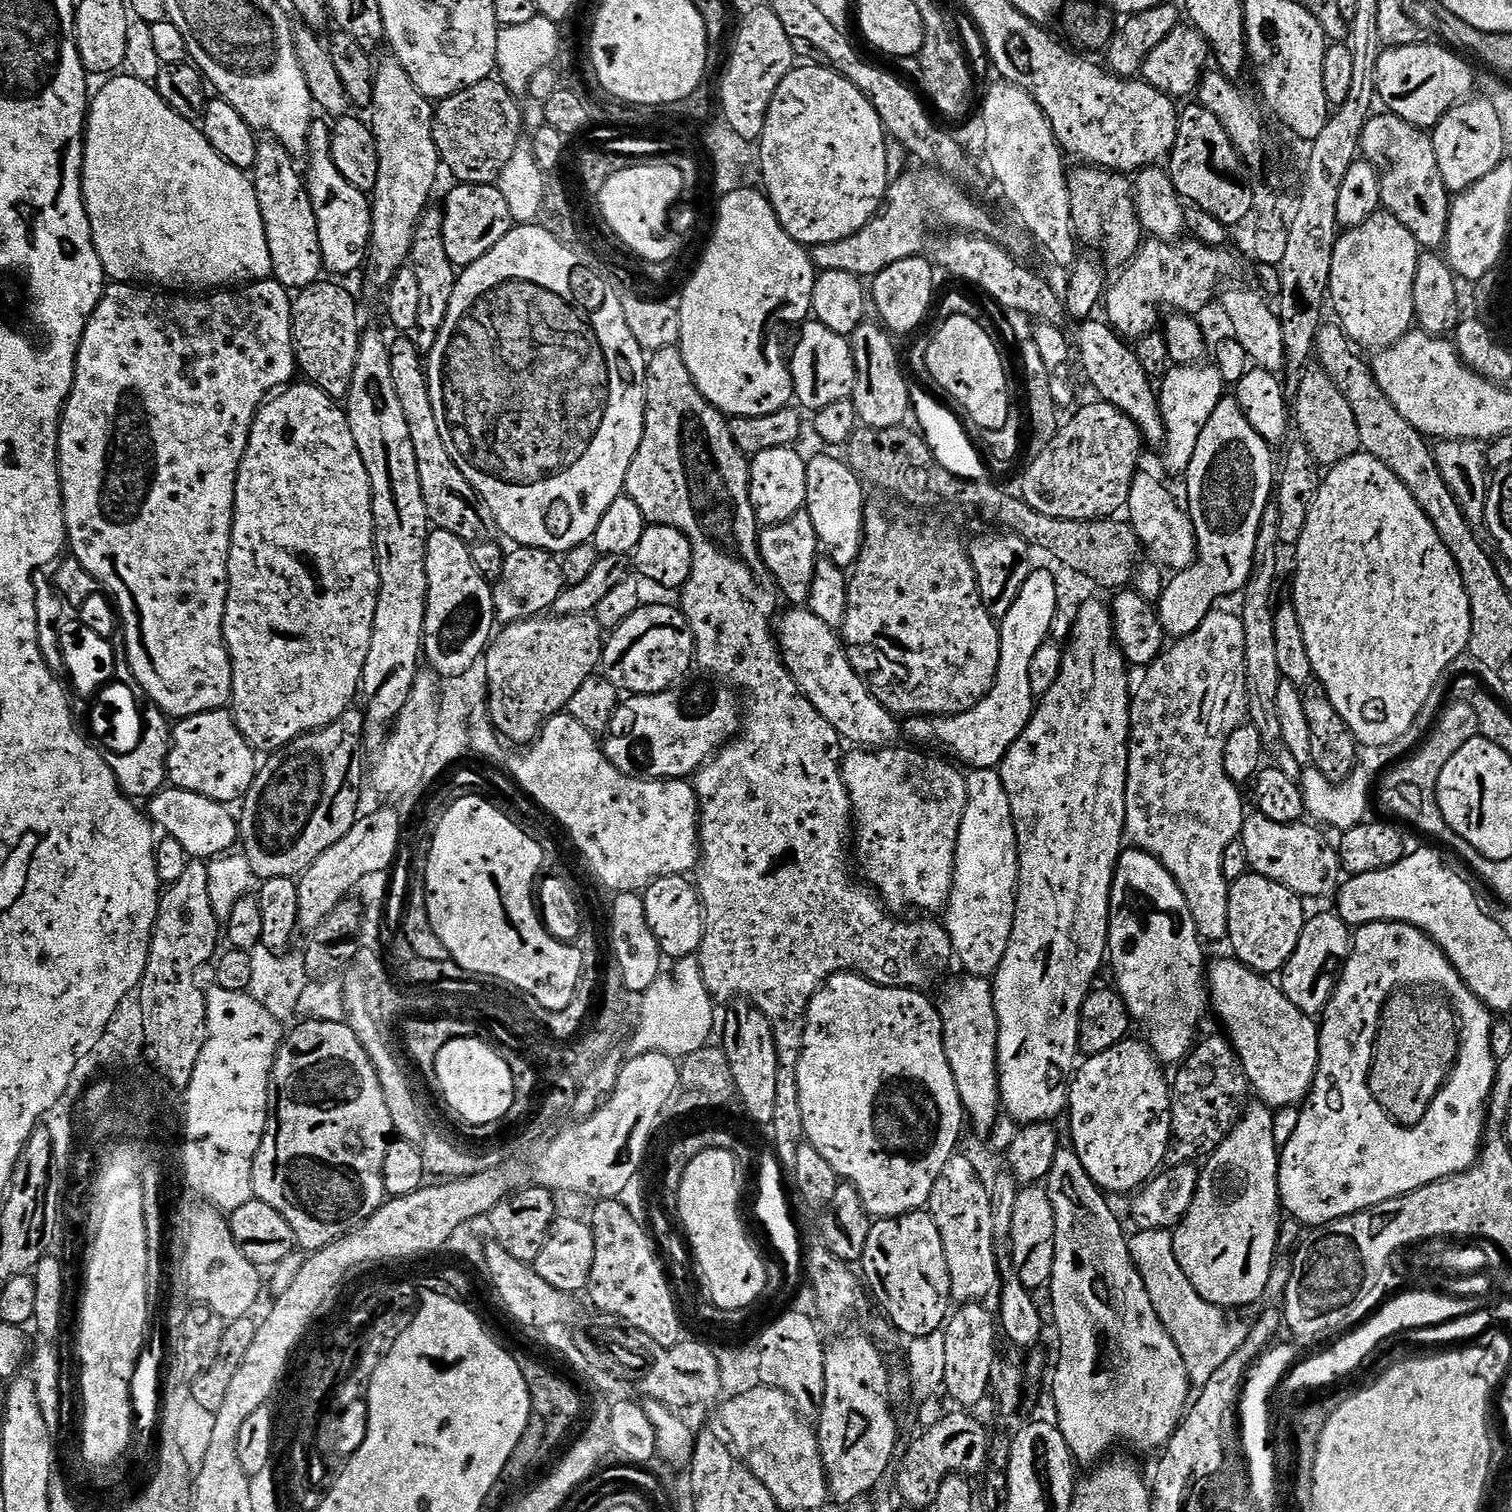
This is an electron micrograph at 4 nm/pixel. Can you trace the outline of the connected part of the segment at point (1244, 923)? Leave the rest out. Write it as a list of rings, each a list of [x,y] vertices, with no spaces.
[[[1255,874],[1247,875],[1230,888],[1230,904],[1234,909],[1231,931],[1234,934],[1236,931],[1241,946],[1248,948],[1250,959],[1265,960],[1268,964],[1276,963],[1276,966],[1280,966],[1294,954],[1302,936],[1306,921],[1305,901],[1299,893],[1288,888],[1287,884]]]

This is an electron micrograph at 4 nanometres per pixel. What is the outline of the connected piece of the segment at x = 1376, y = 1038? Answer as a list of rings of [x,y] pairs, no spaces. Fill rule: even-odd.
[[[1373,923],[1371,925],[1361,925],[1359,932],[1355,933],[1352,947],[1347,958],[1343,962],[1332,962],[1329,963],[1326,969],[1326,979],[1323,979],[1320,984],[1321,995],[1328,996],[1327,1000],[1323,1001],[1322,1004],[1322,1024],[1318,1032],[1318,1052],[1317,1054],[1312,1052],[1304,1057],[1304,1052],[1300,1046],[1300,1020],[1302,1020],[1302,1013],[1300,1009],[1288,1001],[1288,1014],[1266,1014],[1266,1016],[1284,1016],[1284,1020],[1288,1018],[1288,1050],[1290,1050],[1290,1060],[1294,1062],[1294,1070],[1296,1070],[1296,1078],[1306,1078],[1306,1084],[1304,1084],[1304,1095],[1303,1101],[1300,1103],[1300,1110],[1302,1110],[1296,1128],[1286,1146],[1279,1151],[1279,1172],[1278,1172],[1278,1182],[1279,1182],[1279,1194],[1281,1196],[1281,1205],[1283,1209],[1288,1213],[1288,1211],[1300,1222],[1308,1226],[1321,1226],[1321,1228],[1327,1227],[1329,1224],[1342,1219],[1344,1217],[1349,1217],[1360,1211],[1364,1211],[1374,1205],[1379,1205],[1390,1199],[1400,1197],[1403,1194],[1408,1194],[1419,1189],[1422,1186],[1436,1182],[1443,1179],[1444,1177],[1451,1176],[1453,1173],[1462,1172],[1465,1169],[1470,1169],[1480,1157],[1480,1145],[1478,1146],[1483,1134],[1484,1126],[1486,1124],[1486,1104],[1490,1096],[1495,1093],[1495,1087],[1498,1077],[1498,1062],[1493,1054],[1491,1048],[1491,1034],[1494,1029],[1494,1018],[1493,1013],[1483,1004],[1483,1002],[1474,995],[1474,993],[1469,990],[1467,984],[1465,984],[1463,978],[1459,975],[1459,972],[1455,969],[1453,963],[1449,961],[1448,957],[1441,950],[1437,943],[1433,942],[1432,939],[1423,934],[1420,928],[1409,924],[1397,925],[1397,928],[1392,933],[1388,932],[1384,936],[1384,942],[1380,938],[1376,937],[1381,928],[1379,923]],[[1439,985],[1439,988],[1444,996],[1454,996],[1456,1000],[1456,1006],[1462,1014],[1462,1020],[1464,1020],[1464,1050],[1462,1050],[1462,1062],[1460,1063],[1460,1068],[1458,1072],[1455,1072],[1454,1078],[1451,1079],[1451,1090],[1442,1091],[1442,1093],[1436,1097],[1431,1098],[1430,1095],[1426,1094],[1426,1101],[1431,1103],[1432,1108],[1435,1111],[1436,1118],[1425,1117],[1422,1122],[1422,1126],[1410,1127],[1404,1125],[1397,1121],[1397,1119],[1392,1118],[1387,1115],[1385,1109],[1380,1107],[1377,1097],[1382,1096],[1380,1092],[1376,1094],[1374,1090],[1374,1074],[1376,1074],[1376,1064],[1378,1064],[1378,1044],[1380,1044],[1380,1038],[1382,1038],[1382,1030],[1388,1022],[1388,1008],[1390,1008],[1390,1001],[1400,998],[1400,996],[1416,996],[1420,994],[1420,991],[1425,991],[1427,986]]]

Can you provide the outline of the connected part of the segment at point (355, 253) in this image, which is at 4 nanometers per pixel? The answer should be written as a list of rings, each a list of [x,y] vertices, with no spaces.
[[[320,118],[313,119],[308,131],[312,170],[308,174],[307,189],[312,199],[315,218],[319,226],[319,242],[323,255],[323,267],[334,274],[350,274],[367,261],[371,234],[371,203],[367,193],[358,191],[339,172],[331,154],[332,128]]]

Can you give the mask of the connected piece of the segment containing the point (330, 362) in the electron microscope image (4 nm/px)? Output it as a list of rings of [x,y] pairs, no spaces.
[[[317,282],[295,297],[292,344],[296,347],[295,361],[299,371],[305,372],[308,375],[305,377],[327,396],[344,398],[348,395],[356,369],[362,335],[359,320],[362,316],[358,311],[357,297],[352,292],[350,294],[336,284],[324,283]]]

